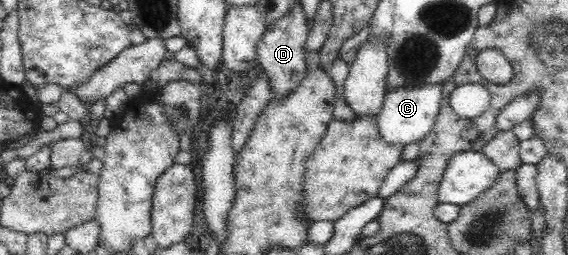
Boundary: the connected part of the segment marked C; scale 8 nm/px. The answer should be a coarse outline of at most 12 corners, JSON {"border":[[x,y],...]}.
{"border":[[442,84],[388,92],[376,115],[384,142],[407,146],[432,131]]}

